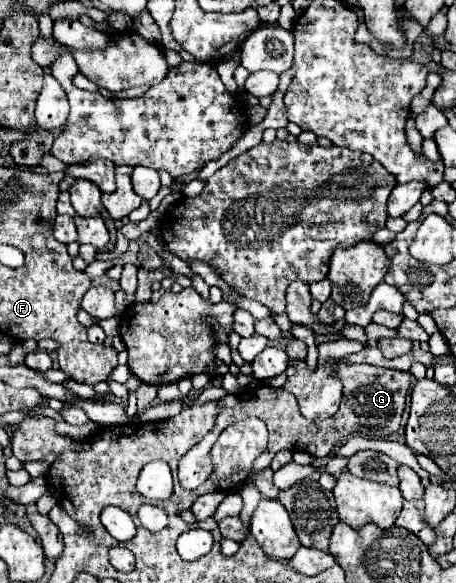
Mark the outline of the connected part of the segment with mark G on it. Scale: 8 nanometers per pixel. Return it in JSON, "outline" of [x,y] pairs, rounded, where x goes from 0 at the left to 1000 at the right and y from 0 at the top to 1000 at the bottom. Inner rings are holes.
{"outline":[[[743,624],[739,645],[752,655],[752,686],[748,686],[739,710],[730,710],[726,717],[713,717],[713,720],[664,717],[656,707],[656,696],[647,690],[647,679],[638,672],[625,672],[621,666],[564,662],[564,666],[542,666],[529,676],[489,679],[485,686],[476,686],[480,714],[471,720],[471,734],[428,768],[419,768],[410,779],[401,779],[393,789],[397,834],[423,840],[458,820],[458,813],[467,810],[458,772],[471,755],[480,751],[480,744],[520,720],[568,717],[586,727],[586,738],[590,738],[590,762],[586,762],[581,775],[559,789],[555,806],[546,810],[537,830],[555,830],[555,820],[564,816],[564,810],[586,803],[612,772],[664,772],[664,775],[708,786],[708,782],[721,782],[730,775],[730,768],[743,765],[748,758],[757,758],[761,748],[770,748],[770,744],[796,744],[800,751],[844,751],[875,738],[893,669],[897,669],[901,648],[906,648],[901,638],[831,631],[831,628],[814,628],[814,624]],[[787,669],[792,669],[792,710],[779,703],[779,676],[774,676]]]}

